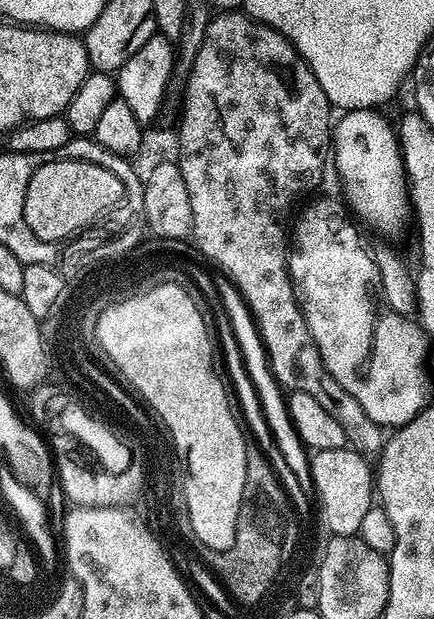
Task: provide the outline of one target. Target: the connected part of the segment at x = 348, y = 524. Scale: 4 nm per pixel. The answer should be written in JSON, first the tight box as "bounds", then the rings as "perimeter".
{"bounds":[311,446,374,530],"perimeter":[[[348,446],[342,448],[330,448],[329,450],[317,450],[311,455],[312,463],[312,479],[314,480],[314,488],[316,489],[315,501],[320,501],[319,511],[328,516],[333,530],[354,530],[360,529],[362,519],[366,517],[366,512],[374,505],[374,470],[370,465],[369,459],[353,450]]]}

